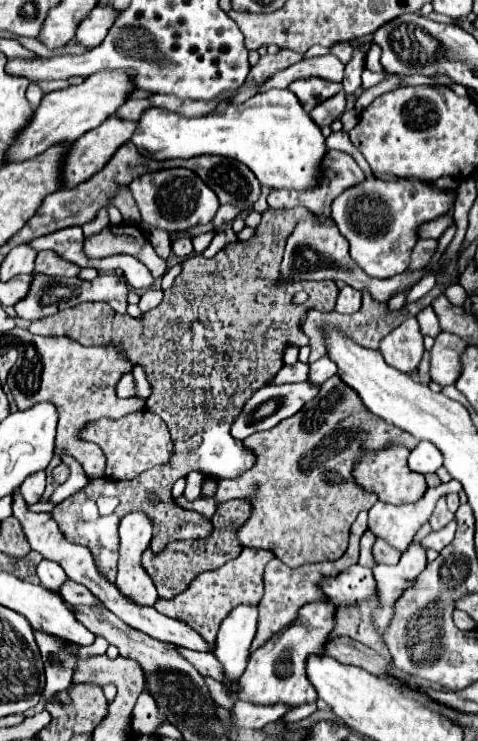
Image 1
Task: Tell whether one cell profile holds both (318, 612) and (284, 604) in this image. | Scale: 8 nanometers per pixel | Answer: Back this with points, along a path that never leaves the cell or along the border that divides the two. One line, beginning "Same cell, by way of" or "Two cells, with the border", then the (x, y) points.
Two cells, with the border (268, 640), (272, 638), (272, 635), (275, 635), (285, 626), (292, 623), (292, 621), (295, 621), (300, 609), (304, 605), (329, 601)

